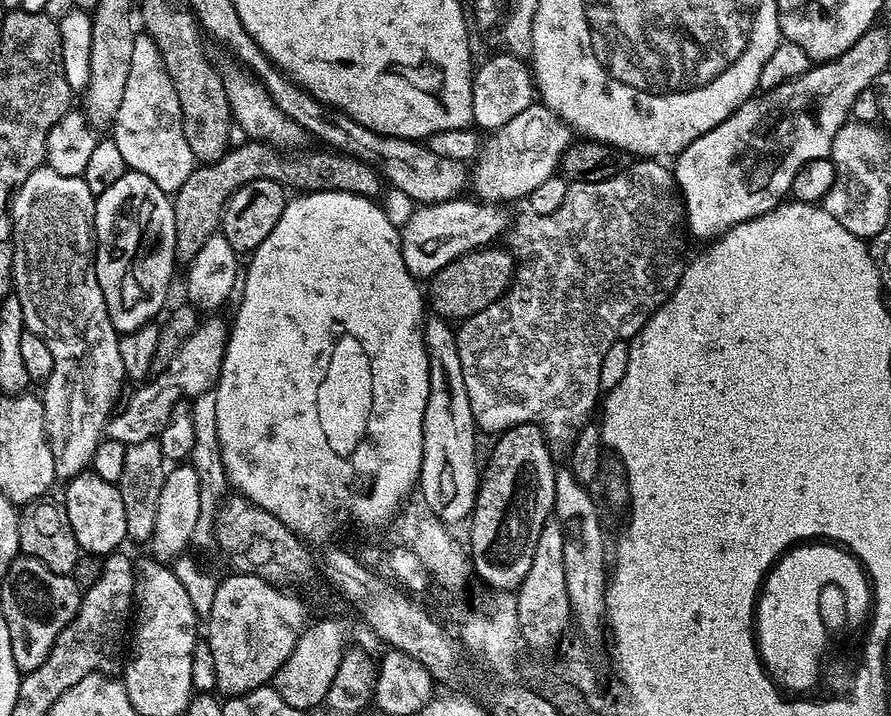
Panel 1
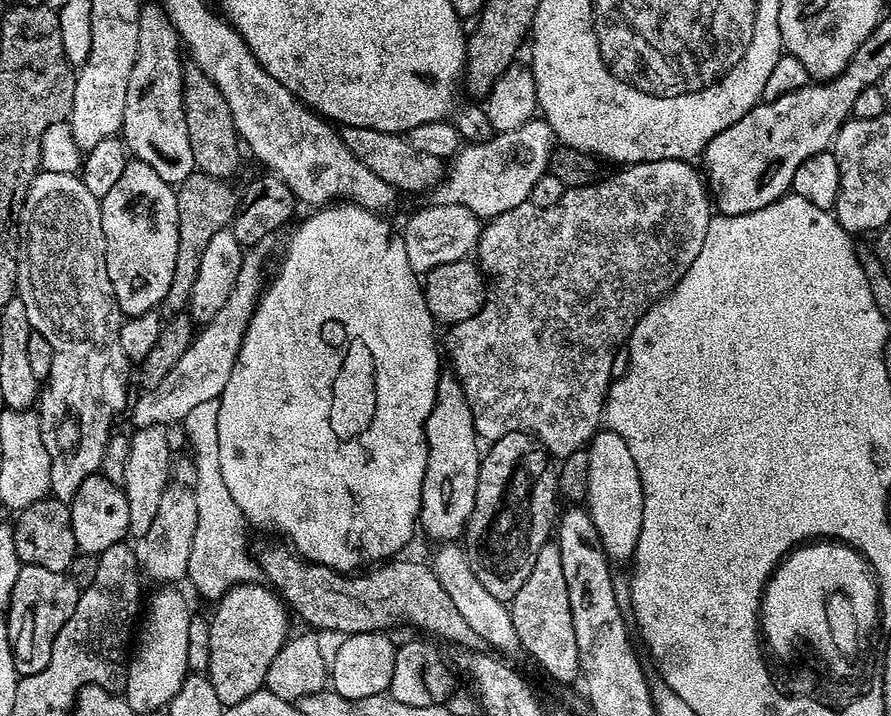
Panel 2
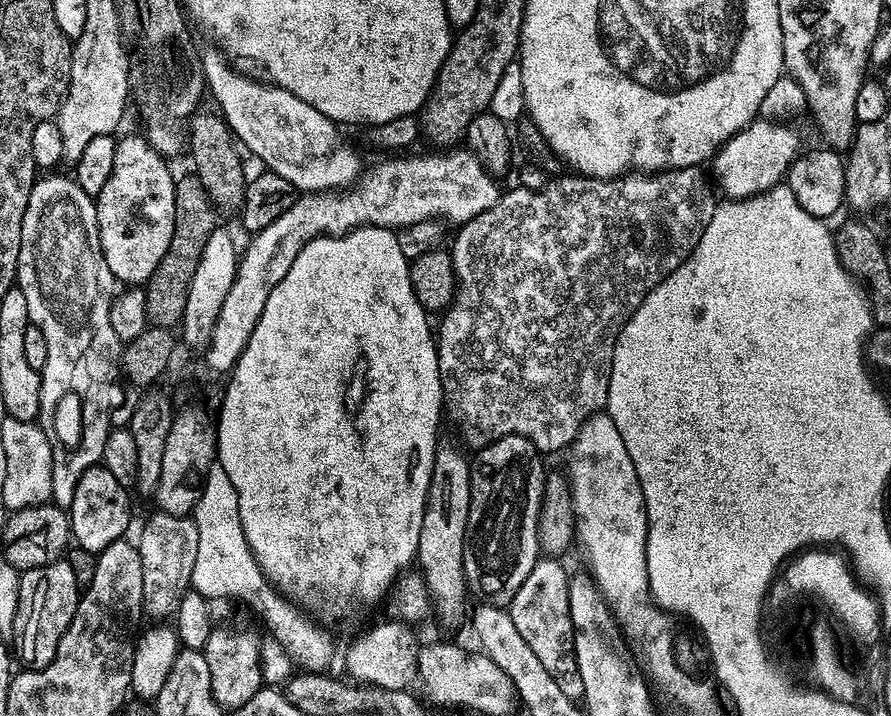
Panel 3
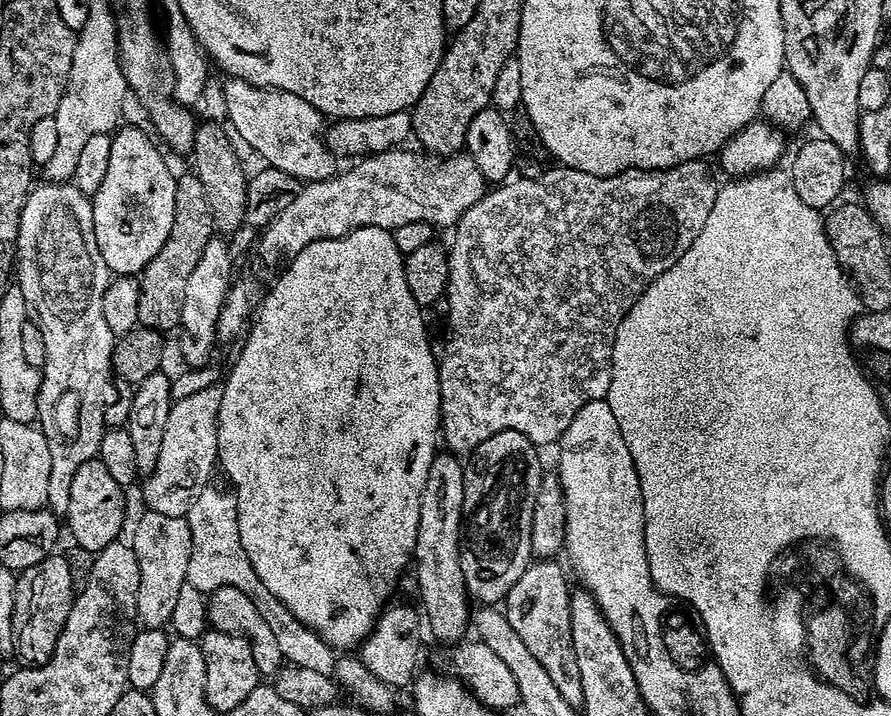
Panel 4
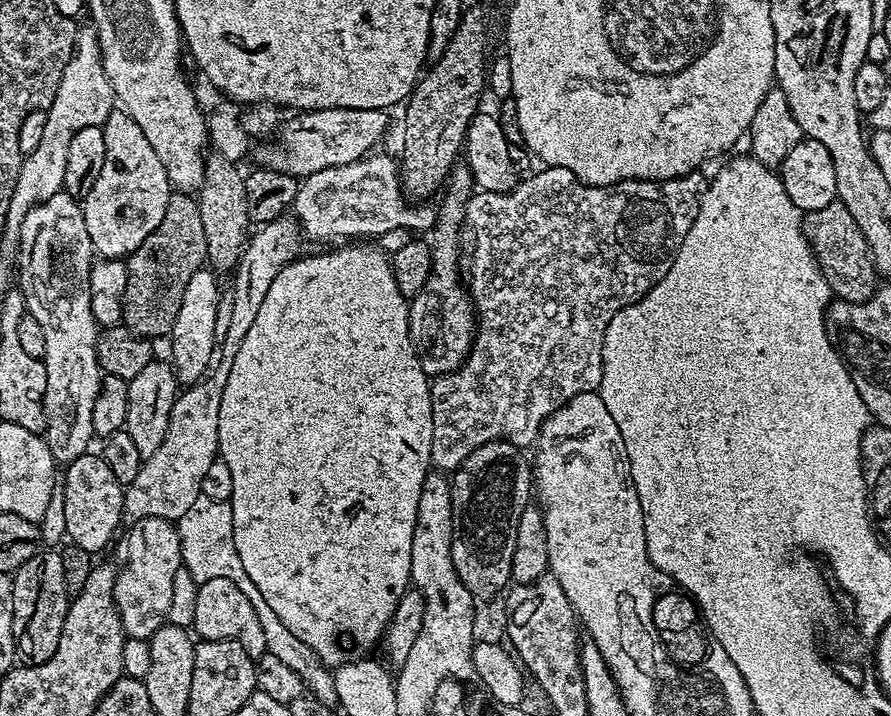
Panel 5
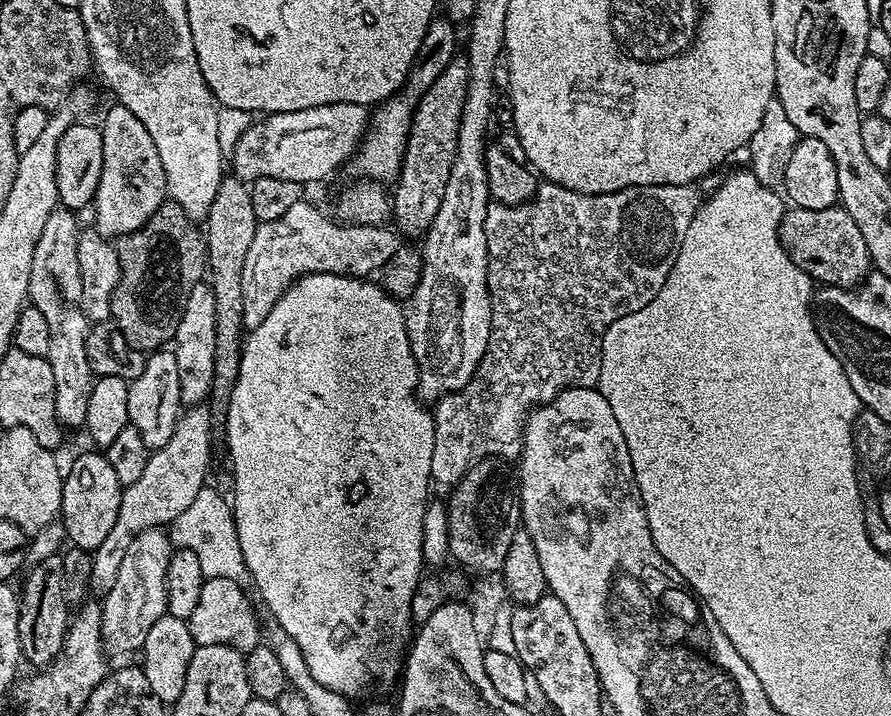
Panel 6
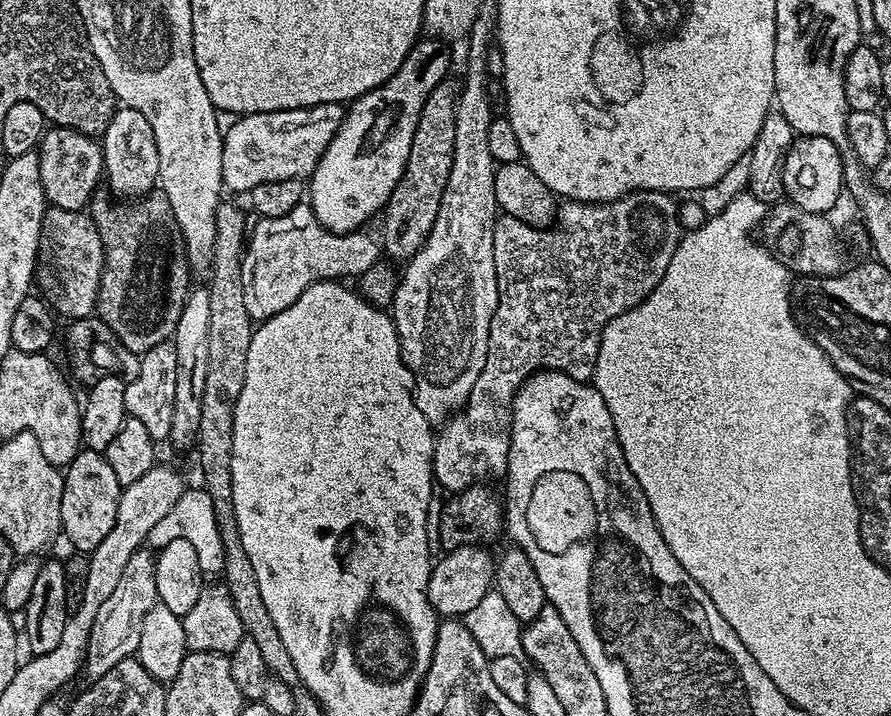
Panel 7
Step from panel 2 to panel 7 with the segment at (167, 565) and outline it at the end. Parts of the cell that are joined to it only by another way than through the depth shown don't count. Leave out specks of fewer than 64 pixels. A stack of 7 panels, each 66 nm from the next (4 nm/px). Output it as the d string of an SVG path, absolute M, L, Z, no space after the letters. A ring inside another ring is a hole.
M146 548L138 549L130 556L130 561L126 562L121 580L114 586L105 604L101 605L94 618L94 626L91 627L84 661L84 672L89 675L89 679L101 677L118 662L135 655L142 632L142 618L158 602L155 569L155 555Z

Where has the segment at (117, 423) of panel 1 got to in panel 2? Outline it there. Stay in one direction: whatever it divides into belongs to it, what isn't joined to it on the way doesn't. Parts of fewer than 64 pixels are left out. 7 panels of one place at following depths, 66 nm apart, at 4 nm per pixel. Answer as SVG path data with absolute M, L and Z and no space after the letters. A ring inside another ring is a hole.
M248 250L243 253L240 269L234 278L234 286L230 294L226 294L226 302L214 318L210 318L195 333L192 345L184 351L182 358L158 382L158 386L141 391L140 397L135 397L131 405L133 425L136 428L145 428L155 424L172 426L172 423L183 422L186 414L194 406L210 399L219 399L226 382L230 382L230 370L234 368L234 362L238 356L238 350L242 344L242 338L248 329L248 322L256 309L256 303L260 300L260 294L266 287L266 275L264 276L264 256L260 250Z

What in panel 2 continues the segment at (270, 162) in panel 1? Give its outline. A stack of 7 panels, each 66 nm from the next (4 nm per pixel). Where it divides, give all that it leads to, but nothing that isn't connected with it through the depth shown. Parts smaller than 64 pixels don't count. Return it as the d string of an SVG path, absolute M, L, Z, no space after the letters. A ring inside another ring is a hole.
M199 170L192 172L175 189L178 206L178 252L174 262L172 285L164 295L162 308L168 314L180 314L188 307L188 299L198 274L198 262L202 262L202 250L206 250L210 238L218 230L228 228L238 207L237 189L231 188L228 180L219 180Z

